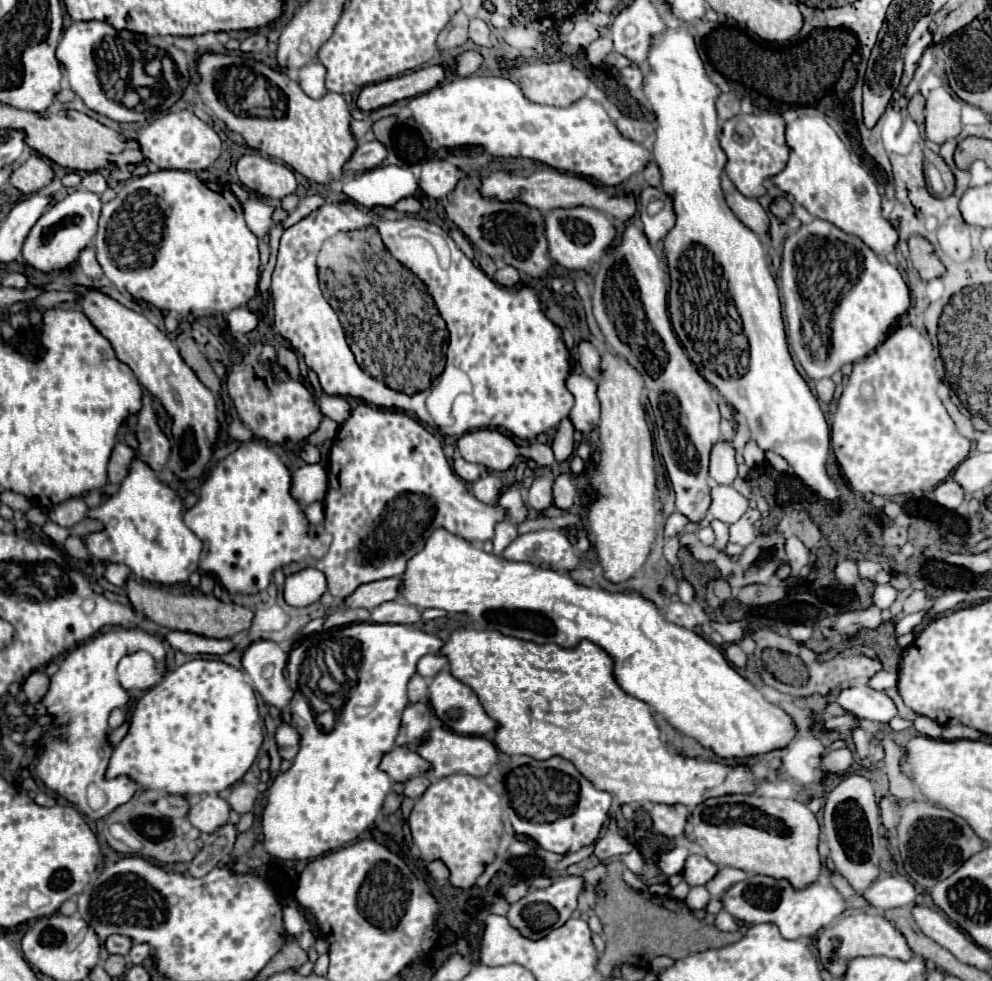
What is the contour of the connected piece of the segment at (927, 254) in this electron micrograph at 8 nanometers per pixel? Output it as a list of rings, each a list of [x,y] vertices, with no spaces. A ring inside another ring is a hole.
[[[916,235],[916,237],[910,237],[908,247],[910,247],[912,265],[914,265],[914,269],[920,273],[922,279],[928,281],[928,279],[940,277],[940,275],[944,273],[944,265],[942,265],[942,261],[936,257],[934,247],[930,245],[930,241],[926,241],[924,237]]]

